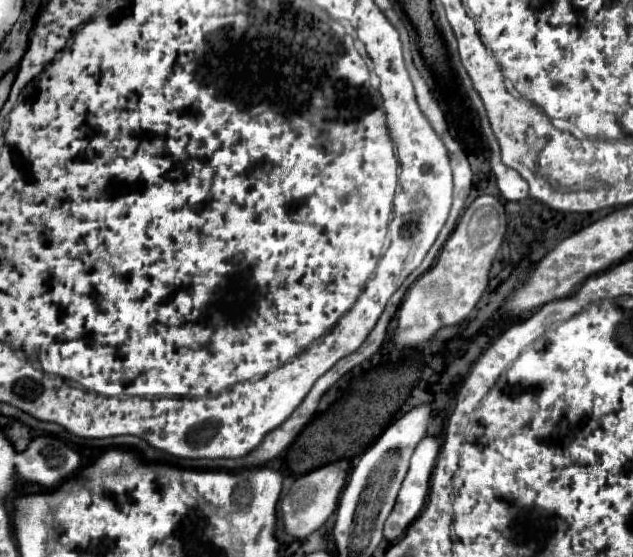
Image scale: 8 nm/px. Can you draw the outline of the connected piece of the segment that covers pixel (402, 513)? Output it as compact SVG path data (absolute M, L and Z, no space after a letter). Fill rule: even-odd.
M432 434L424 436L416 446L416 452L410 460L408 476L404 478L400 496L396 500L396 508L392 510L392 516L388 516L384 524L384 536L388 540L398 538L406 530L406 526L412 520L416 520L416 516L420 514L428 496L428 482L440 446L442 446L440 436L432 436Z

